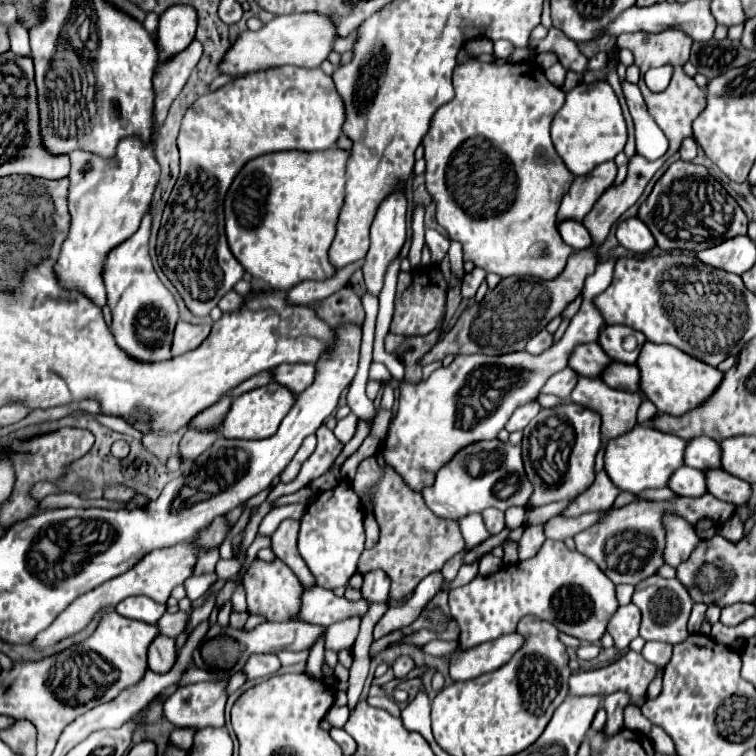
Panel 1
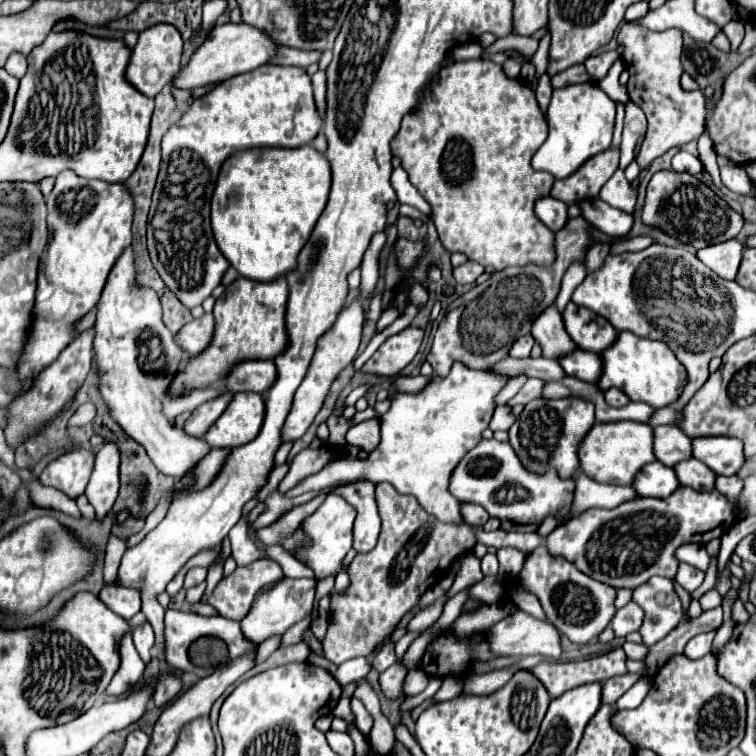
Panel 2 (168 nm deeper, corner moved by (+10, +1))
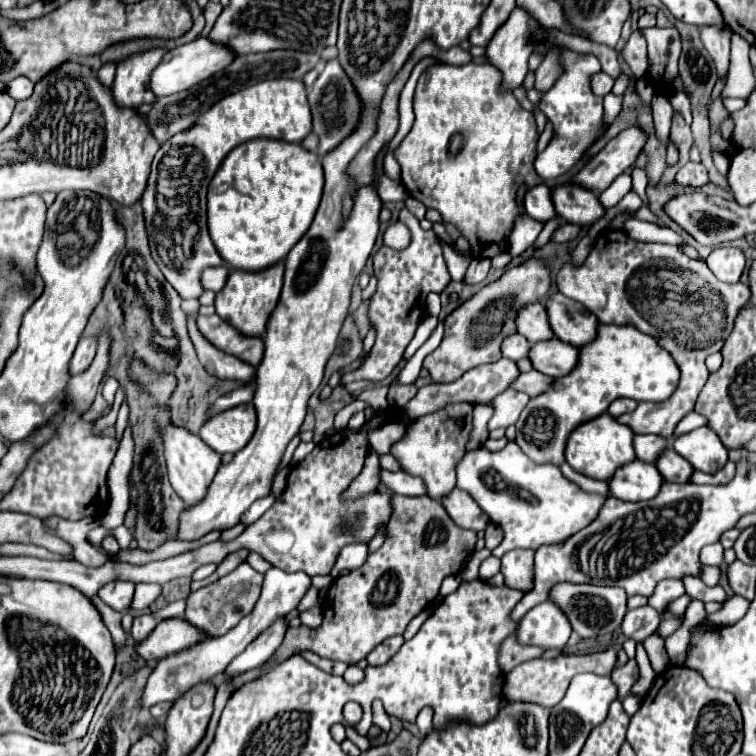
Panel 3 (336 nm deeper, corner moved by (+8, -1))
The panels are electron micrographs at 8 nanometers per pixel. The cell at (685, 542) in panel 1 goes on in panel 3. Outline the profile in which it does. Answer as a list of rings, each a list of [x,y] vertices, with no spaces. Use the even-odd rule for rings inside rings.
[[[704,565],[702,567],[702,577],[700,577],[708,587],[714,587],[718,585],[718,579],[720,579],[720,569],[718,567],[708,567]]]

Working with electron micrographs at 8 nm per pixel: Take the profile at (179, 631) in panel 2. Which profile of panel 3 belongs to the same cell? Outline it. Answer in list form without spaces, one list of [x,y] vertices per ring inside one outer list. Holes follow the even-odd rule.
[[[166,619],[156,625],[156,629],[150,633],[150,637],[146,637],[146,641],[136,643],[134,651],[146,661],[158,661],[170,653],[188,649],[204,639],[206,635],[184,619]]]

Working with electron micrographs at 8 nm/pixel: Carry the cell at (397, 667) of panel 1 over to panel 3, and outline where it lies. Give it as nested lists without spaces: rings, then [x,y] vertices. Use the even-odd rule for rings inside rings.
[[[400,635],[386,639],[386,641],[382,641],[374,651],[370,651],[370,655],[366,657],[366,661],[368,661],[370,665],[384,665],[384,663],[400,649],[402,643],[404,643],[404,637],[400,637]]]

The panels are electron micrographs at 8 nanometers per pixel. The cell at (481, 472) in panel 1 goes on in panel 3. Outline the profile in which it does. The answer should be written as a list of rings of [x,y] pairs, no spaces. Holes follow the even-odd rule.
[[[516,443],[490,453],[478,447],[462,457],[456,469],[458,489],[470,493],[486,511],[490,521],[504,531],[502,543],[492,551],[501,558],[512,549],[538,549],[542,545],[562,543],[598,517],[606,497],[586,493],[568,481],[556,465],[538,465],[530,461]]]

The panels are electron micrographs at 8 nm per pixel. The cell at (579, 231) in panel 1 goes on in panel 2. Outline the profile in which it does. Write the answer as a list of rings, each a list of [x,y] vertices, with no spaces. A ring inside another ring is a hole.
[[[544,197],[544,199],[536,201],[536,215],[552,233],[560,231],[560,227],[564,227],[568,221],[566,205],[552,197]]]

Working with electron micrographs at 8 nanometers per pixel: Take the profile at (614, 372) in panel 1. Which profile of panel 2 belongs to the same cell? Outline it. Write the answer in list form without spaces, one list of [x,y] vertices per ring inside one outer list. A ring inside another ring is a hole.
[[[576,349],[574,353],[566,355],[564,359],[560,359],[562,369],[566,371],[566,375],[588,381],[588,383],[596,383],[602,375],[602,357],[590,351],[582,351]]]

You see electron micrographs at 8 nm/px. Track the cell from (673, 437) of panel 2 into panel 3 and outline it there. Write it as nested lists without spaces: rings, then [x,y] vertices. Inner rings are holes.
[[[636,435],[634,437],[634,453],[636,459],[644,463],[654,463],[656,457],[668,447],[668,441],[658,435]]]

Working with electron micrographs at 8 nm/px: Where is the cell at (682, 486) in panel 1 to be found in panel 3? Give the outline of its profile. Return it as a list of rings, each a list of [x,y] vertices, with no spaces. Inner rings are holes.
[[[630,461],[630,465],[622,465],[622,469],[616,469],[614,477],[608,481],[608,491],[620,501],[636,503],[656,497],[662,481],[664,479],[654,465]]]

